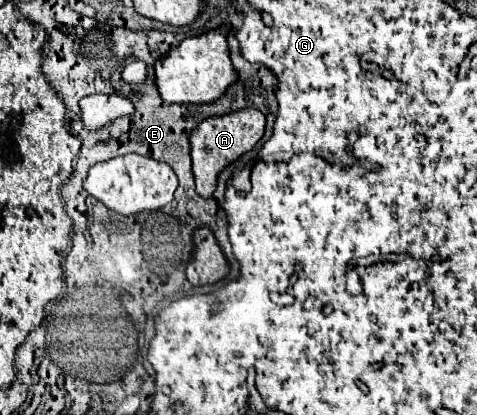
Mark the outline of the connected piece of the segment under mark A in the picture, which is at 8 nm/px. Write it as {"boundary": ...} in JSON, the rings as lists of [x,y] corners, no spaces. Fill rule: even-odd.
{"boundary":[[[239,110],[237,114],[225,114],[217,118],[207,118],[201,122],[191,134],[191,158],[193,158],[193,174],[197,184],[197,194],[205,200],[213,198],[217,188],[217,176],[233,164],[243,154],[251,152],[255,144],[263,138],[265,132],[265,116],[259,110]]]}

